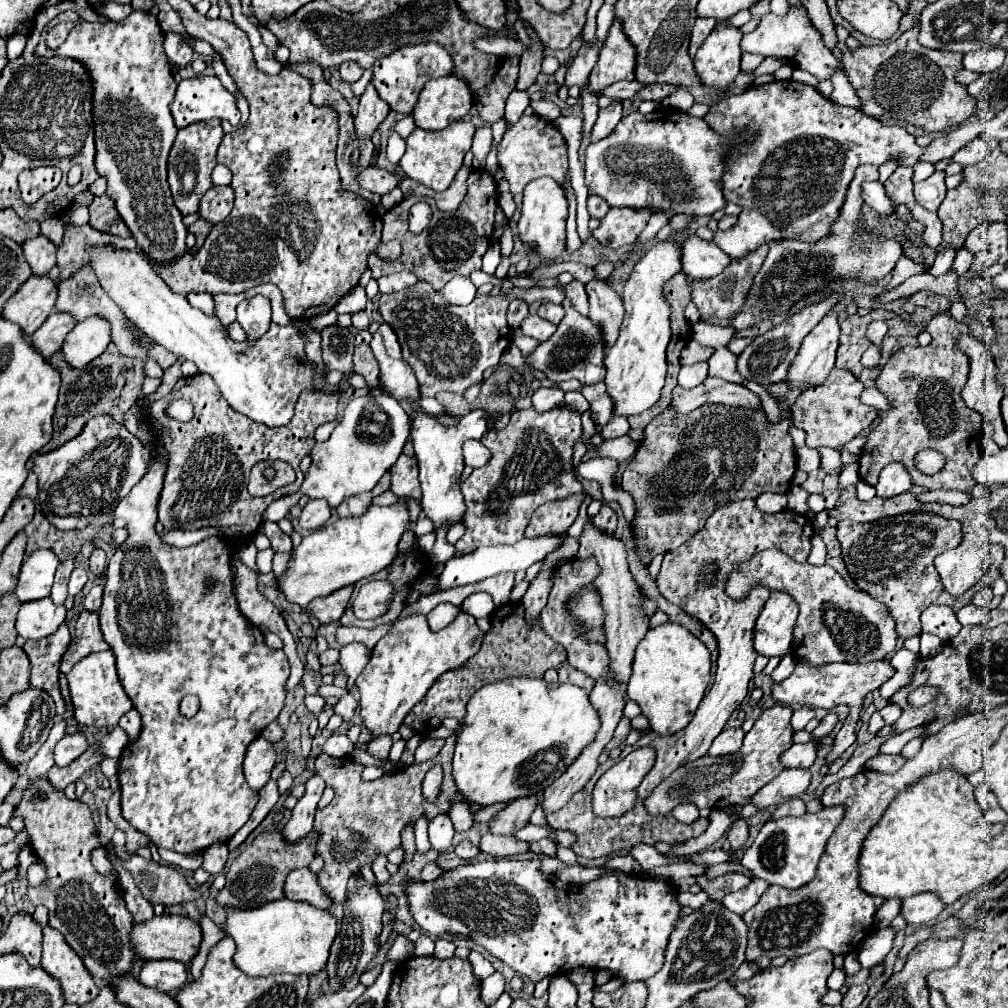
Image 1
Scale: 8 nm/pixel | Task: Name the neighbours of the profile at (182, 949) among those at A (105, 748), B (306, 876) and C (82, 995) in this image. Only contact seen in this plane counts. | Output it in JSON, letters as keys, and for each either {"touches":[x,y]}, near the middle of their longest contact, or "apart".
{"A":"apart","B":"apart","C":"apart"}

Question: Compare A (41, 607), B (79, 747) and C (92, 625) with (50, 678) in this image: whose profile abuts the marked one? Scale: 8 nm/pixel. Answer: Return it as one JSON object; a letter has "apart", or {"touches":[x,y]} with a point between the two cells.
{"A":{"touches":[48,634]},"B":"apart","C":{"touches":[63,655]}}

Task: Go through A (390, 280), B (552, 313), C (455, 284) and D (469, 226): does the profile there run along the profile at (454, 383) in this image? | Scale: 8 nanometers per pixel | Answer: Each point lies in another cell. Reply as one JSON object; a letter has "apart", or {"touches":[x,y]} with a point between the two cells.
{"A":{"touches":[401,289]},"B":{"touches":[552,302]},"C":{"touches":[455,304]},"D":{"touches":[429,284]}}

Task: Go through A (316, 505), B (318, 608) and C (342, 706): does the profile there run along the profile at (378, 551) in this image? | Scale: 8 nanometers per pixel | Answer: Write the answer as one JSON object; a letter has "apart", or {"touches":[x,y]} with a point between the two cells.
{"A":{"touches":[318,528]},"B":{"touches":[327,595]},"C":"apart"}

